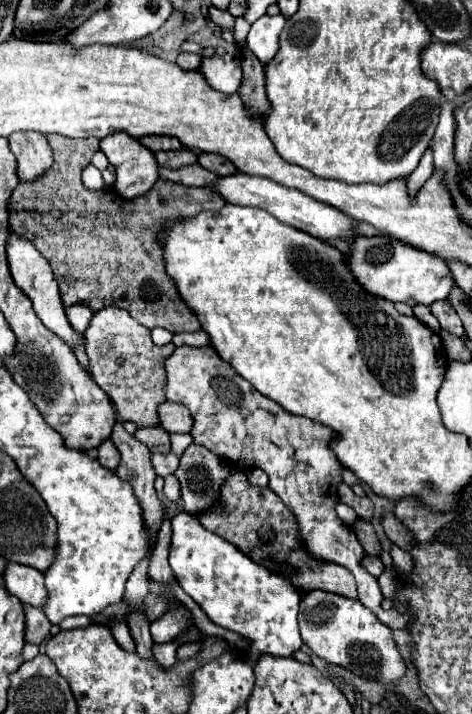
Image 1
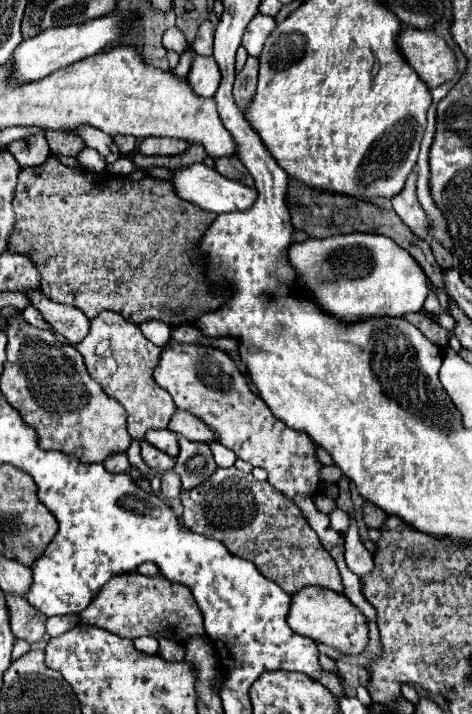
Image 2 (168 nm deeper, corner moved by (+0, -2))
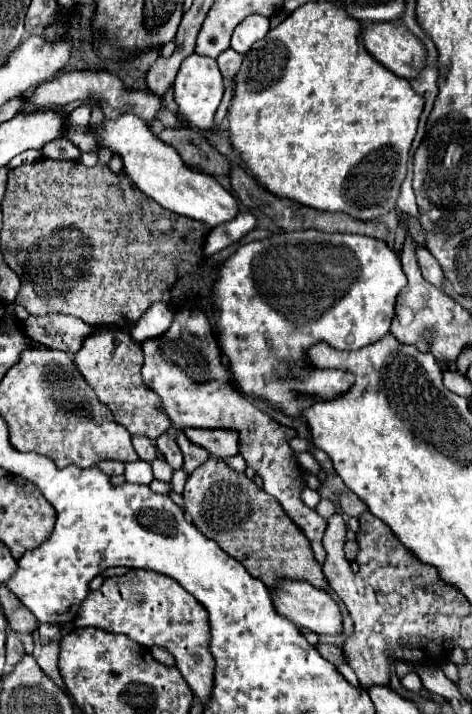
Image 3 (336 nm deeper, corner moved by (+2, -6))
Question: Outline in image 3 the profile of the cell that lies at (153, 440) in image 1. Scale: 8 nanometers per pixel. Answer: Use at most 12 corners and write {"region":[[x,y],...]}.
{"region":[[167,434],[155,442],[159,452],[175,470],[183,466],[177,442]]}

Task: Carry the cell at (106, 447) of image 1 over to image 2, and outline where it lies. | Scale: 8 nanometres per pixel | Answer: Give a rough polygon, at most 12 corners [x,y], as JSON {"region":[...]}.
{"region":[[125,452],[111,454],[103,460],[109,472],[127,472]]}

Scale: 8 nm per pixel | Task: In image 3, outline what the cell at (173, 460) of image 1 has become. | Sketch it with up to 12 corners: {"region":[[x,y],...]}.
{"region":[[133,436],[133,446],[141,460],[157,458],[153,440]]}

